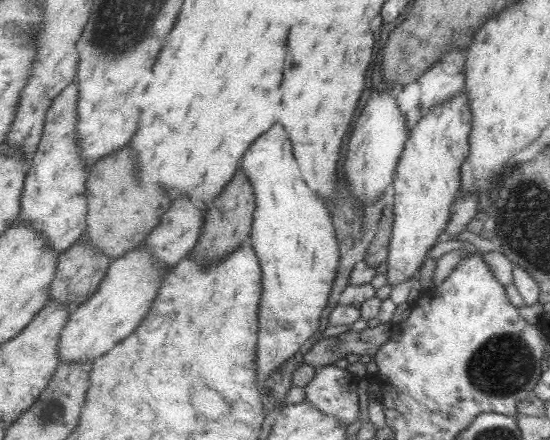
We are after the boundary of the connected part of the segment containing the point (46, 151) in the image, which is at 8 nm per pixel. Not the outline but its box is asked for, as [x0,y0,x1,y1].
[19,81,90,253]

